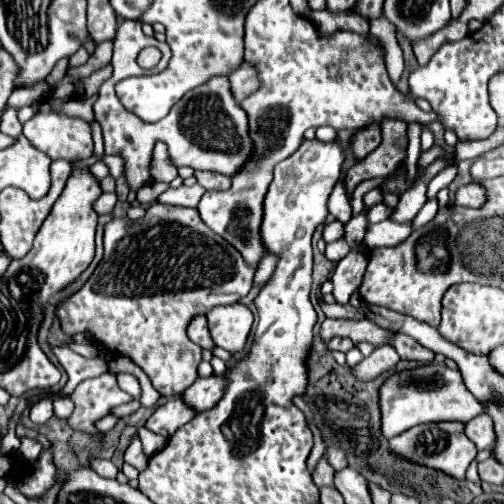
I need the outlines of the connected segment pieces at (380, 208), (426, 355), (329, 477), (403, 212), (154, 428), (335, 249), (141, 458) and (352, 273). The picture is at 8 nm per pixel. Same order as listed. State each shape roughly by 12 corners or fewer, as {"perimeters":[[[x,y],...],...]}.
{"perimeters":[[[381,202],[367,210],[367,222],[377,224],[391,216],[391,210]],[[397,334],[393,348],[403,360],[431,362],[433,352],[417,340]],[[327,458],[317,464],[313,472],[315,484],[331,486],[335,476]],[[437,160],[417,186],[399,198],[393,222],[411,222],[427,202],[429,180],[443,170]],[[173,398],[159,406],[145,426],[169,438],[197,412]],[[345,238],[327,244],[325,258],[339,262],[351,248]],[[135,435],[124,461],[143,471],[148,464],[139,437]],[[353,248],[333,272],[333,296],[347,304],[361,286],[367,254]]]}

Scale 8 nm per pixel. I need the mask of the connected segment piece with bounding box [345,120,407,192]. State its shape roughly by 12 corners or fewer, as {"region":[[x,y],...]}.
{"region":[[403,120],[381,124],[383,142],[345,178],[349,192],[389,176],[407,156]]}

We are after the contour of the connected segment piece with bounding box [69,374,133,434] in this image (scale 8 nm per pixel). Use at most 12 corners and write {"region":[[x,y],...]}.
{"region":[[115,374],[83,380],[69,426],[99,434],[95,420],[133,400],[119,390]]}

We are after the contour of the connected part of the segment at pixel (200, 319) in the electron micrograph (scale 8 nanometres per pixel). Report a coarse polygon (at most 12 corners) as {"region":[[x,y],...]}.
{"region":[[197,316],[189,324],[189,338],[205,350],[213,350],[207,318]]}

